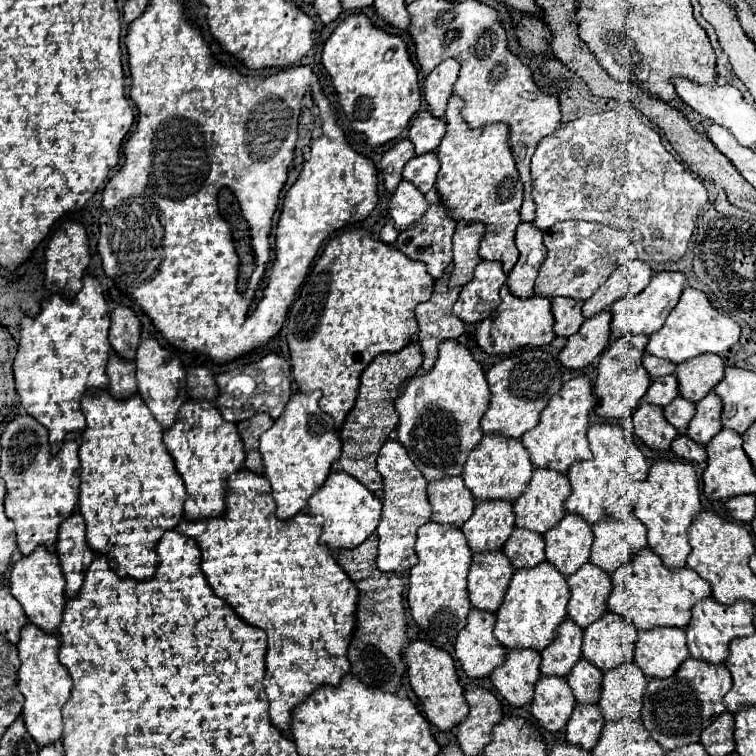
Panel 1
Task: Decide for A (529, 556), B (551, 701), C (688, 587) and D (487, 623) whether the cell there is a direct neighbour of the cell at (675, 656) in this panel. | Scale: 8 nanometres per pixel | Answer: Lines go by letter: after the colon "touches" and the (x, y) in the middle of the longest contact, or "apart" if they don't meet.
A: apart
B: apart
C: touches (662, 626)
D: apart

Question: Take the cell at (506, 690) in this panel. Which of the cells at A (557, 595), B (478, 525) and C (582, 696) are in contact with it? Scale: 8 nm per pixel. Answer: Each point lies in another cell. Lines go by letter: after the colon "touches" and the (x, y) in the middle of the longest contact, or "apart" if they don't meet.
A: touches (525, 648)
B: apart
C: apart

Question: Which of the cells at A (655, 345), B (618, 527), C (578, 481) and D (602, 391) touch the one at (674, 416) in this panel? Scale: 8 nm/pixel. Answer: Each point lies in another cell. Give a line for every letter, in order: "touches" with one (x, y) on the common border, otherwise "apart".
A: apart
B: apart
C: apart
D: apart

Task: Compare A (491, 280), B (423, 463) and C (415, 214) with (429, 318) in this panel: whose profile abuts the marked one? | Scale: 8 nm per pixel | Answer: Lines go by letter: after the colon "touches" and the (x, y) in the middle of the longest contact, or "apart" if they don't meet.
A: touches (453, 306)
B: touches (437, 354)
C: apart

